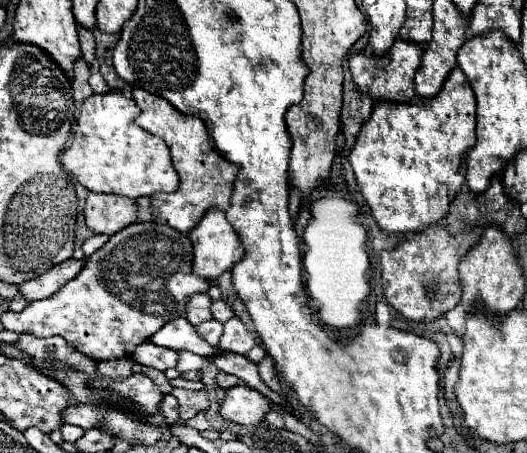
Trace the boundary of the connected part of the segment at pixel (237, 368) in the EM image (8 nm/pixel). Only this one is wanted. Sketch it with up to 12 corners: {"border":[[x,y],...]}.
{"border":[[219,351],[209,361],[223,373],[239,377],[245,385],[283,403],[267,389],[257,365],[243,355]]}

